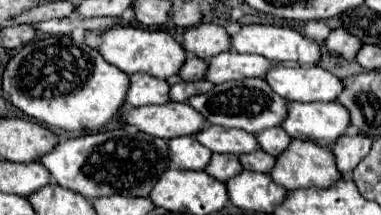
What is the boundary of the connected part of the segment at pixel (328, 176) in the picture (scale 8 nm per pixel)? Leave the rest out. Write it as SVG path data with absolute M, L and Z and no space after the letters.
M292 141L292 145L278 157L276 169L272 169L272 181L278 185L286 187L288 191L296 189L306 189L306 187L318 187L318 189L328 189L336 185L336 181L342 179L342 175L336 169L336 159L334 153L328 147L320 147L312 141Z

